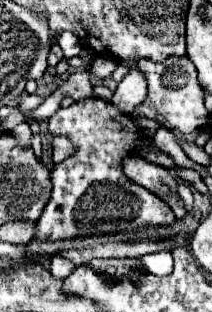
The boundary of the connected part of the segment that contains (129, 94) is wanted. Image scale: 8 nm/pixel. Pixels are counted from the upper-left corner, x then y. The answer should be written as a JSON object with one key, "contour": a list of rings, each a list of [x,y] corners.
{"contour":[[[131,68],[129,74],[125,74],[123,80],[119,82],[111,102],[123,114],[131,114],[131,108],[135,108],[135,104],[141,104],[145,100],[145,94],[147,94],[147,80],[143,72],[139,68]]]}

